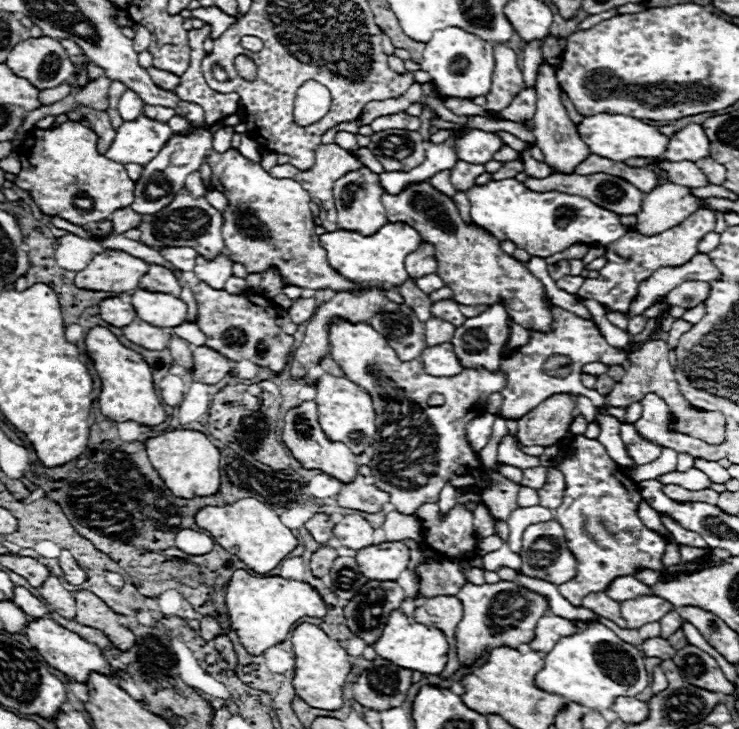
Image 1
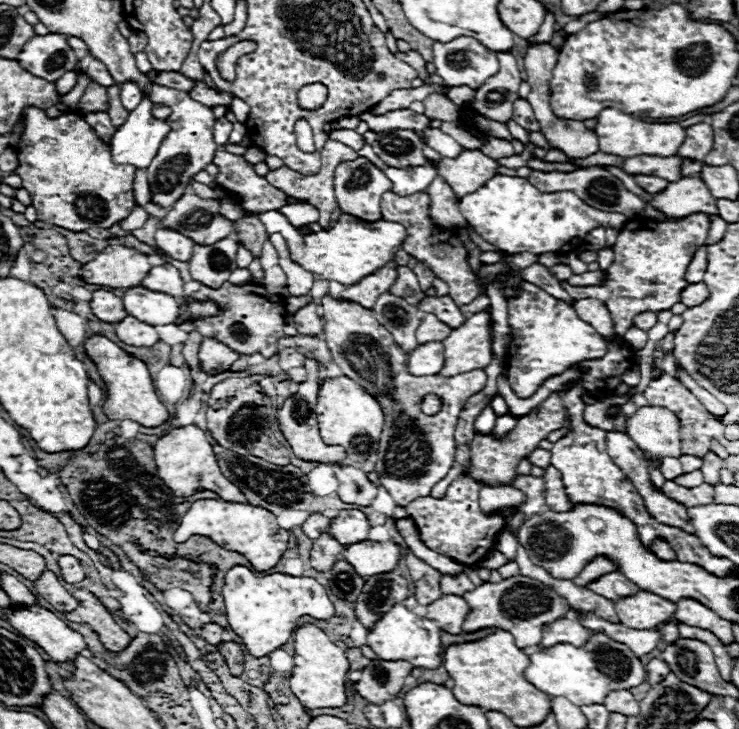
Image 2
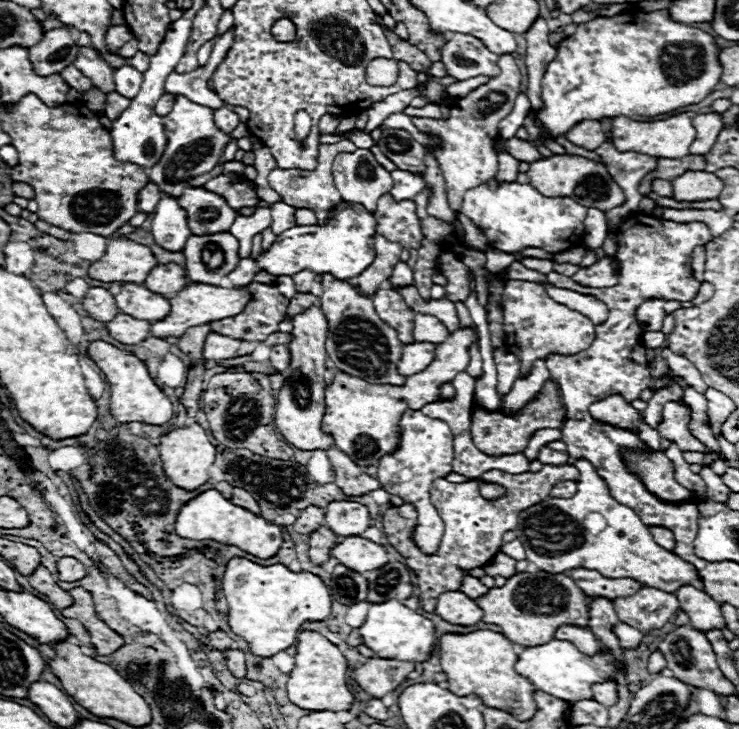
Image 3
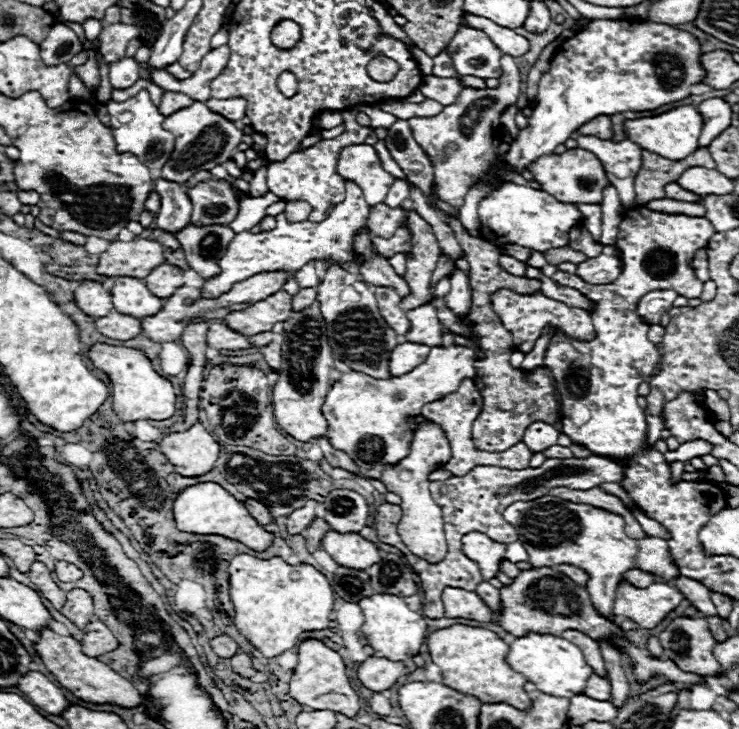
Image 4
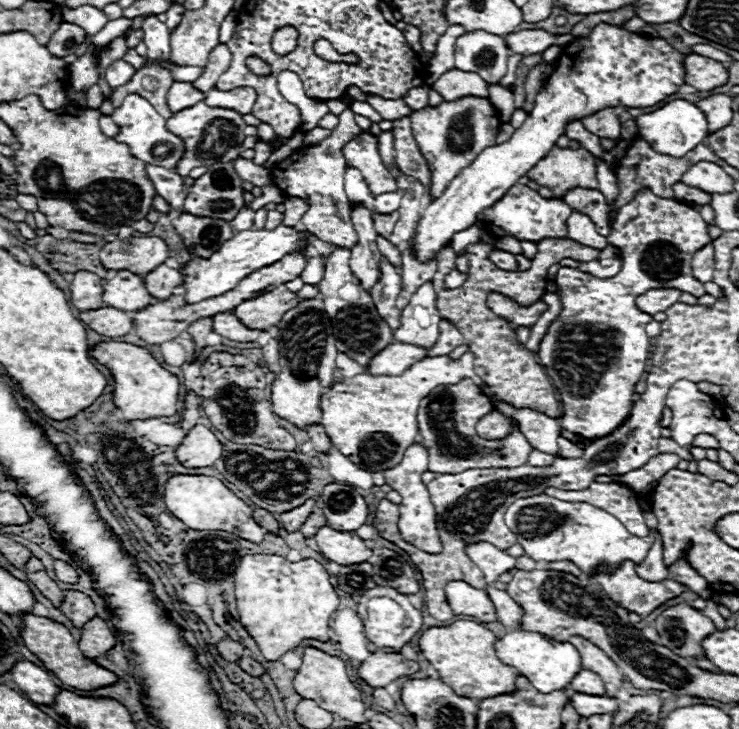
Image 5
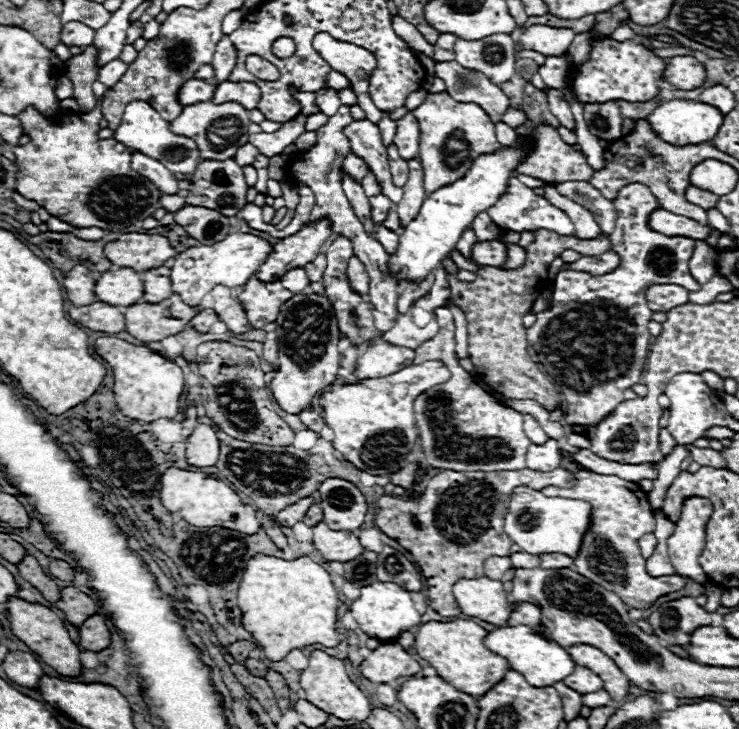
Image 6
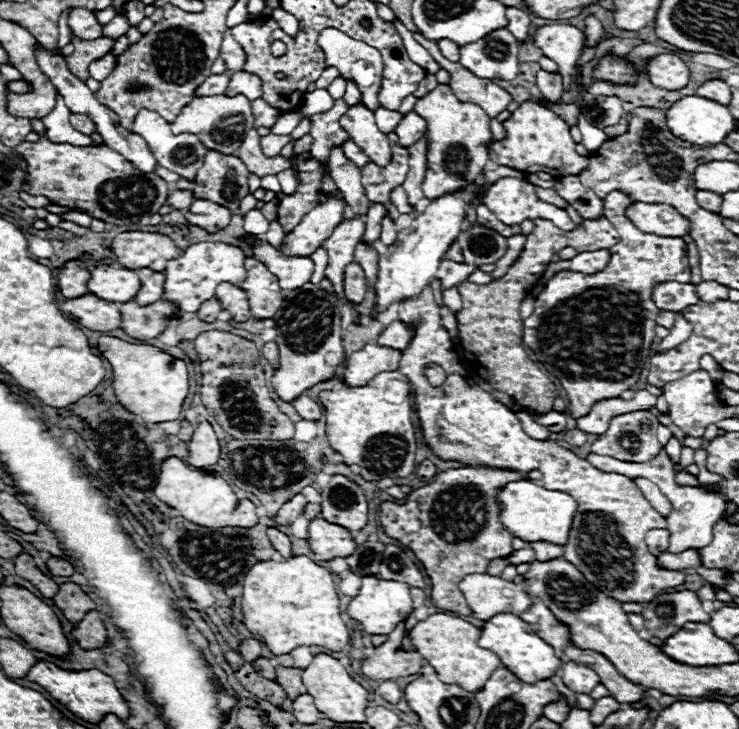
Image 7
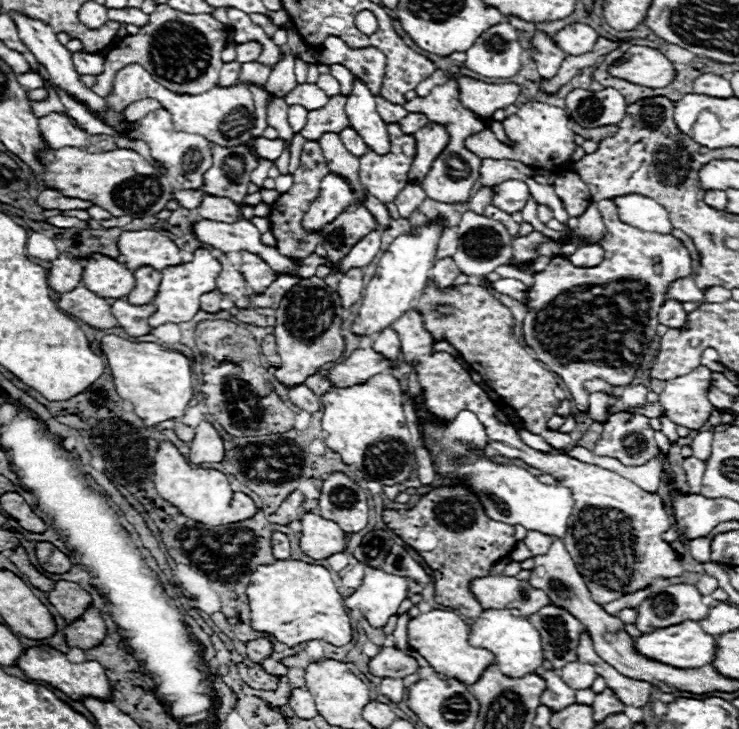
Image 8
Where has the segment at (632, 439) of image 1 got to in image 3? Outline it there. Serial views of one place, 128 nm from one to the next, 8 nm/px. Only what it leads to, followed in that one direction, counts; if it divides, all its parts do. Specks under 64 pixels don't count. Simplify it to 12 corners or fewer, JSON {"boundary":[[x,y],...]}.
{"boundary":[[678,402],[662,408],[658,432],[680,450],[710,452],[688,430],[690,412]]}

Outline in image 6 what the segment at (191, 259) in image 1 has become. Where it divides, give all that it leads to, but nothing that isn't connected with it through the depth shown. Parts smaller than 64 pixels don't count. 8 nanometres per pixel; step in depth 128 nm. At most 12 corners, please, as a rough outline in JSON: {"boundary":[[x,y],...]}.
{"boundary":[[132,152],[132,168],[164,194],[178,192],[178,180],[158,160]]}

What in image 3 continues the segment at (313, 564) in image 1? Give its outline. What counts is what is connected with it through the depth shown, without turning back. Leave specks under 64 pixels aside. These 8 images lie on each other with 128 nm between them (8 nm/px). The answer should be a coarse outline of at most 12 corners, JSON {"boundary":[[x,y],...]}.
{"boundary":[[322,526],[310,534],[310,560],[322,564],[340,536]]}

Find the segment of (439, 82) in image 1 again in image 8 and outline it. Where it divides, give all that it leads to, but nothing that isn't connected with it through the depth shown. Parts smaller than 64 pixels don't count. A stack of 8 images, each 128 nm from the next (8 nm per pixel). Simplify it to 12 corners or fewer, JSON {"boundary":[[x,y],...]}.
{"boundary":[[508,22],[466,50],[464,66],[510,78],[524,48]]}

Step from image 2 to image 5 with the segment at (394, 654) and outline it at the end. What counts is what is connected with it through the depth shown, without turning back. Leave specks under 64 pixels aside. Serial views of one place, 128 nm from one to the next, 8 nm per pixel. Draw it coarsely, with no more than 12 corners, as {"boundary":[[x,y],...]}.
{"boundary":[[374,586],[360,595],[366,638],[384,652],[422,628],[406,594]]}

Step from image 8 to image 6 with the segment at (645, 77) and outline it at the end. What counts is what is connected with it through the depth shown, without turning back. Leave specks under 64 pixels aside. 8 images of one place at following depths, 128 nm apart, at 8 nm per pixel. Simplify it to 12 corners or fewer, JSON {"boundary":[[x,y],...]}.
{"boundary":[[692,56],[668,58],[662,80],[678,90],[702,86],[704,66]]}

